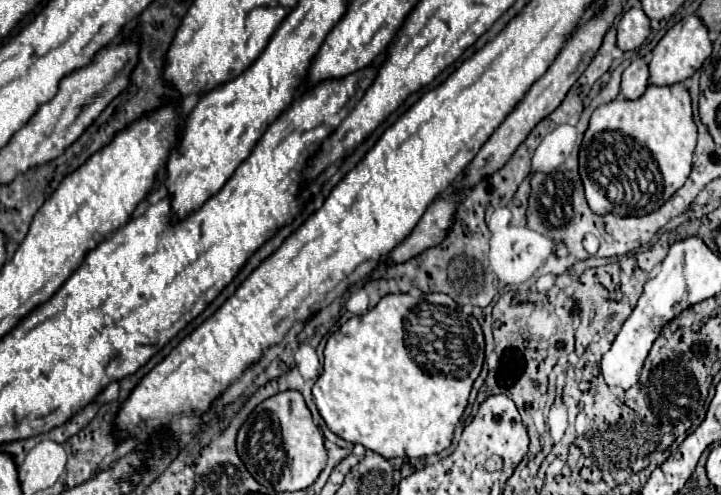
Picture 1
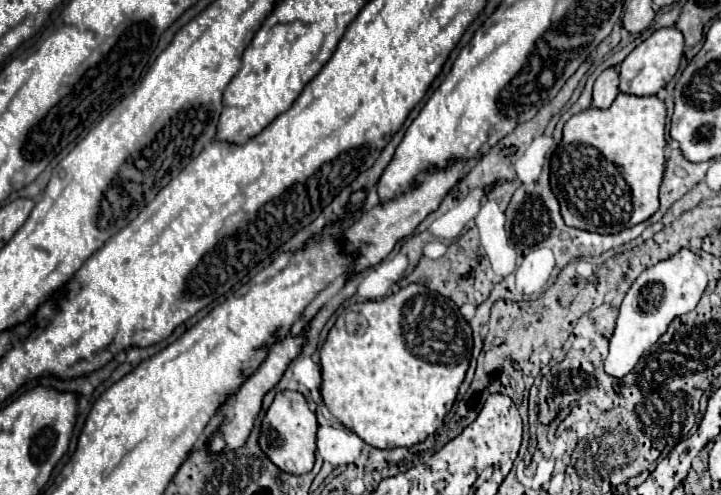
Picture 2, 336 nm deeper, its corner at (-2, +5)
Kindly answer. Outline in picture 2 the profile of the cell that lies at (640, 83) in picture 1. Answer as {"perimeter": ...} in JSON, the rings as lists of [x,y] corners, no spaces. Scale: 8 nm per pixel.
{"perimeter":[[[609,67],[595,81],[593,105],[599,107],[599,109],[607,109],[615,101],[617,95],[619,95],[619,89],[617,89],[617,67]]]}

